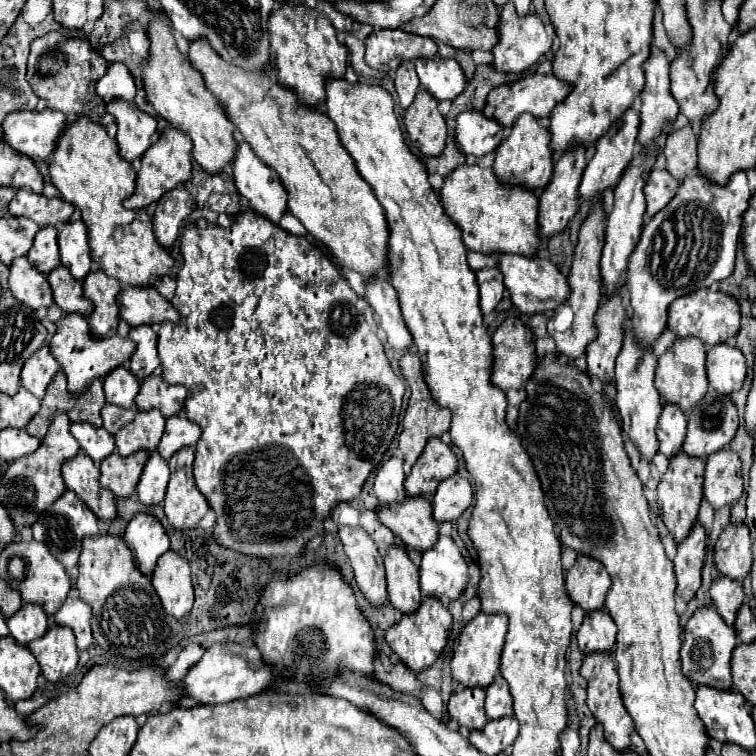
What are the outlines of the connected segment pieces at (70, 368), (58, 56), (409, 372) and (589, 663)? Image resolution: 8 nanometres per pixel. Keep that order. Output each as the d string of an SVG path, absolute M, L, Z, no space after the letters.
M67 314L57 322L57 332L49 348L51 348L51 354L57 358L57 362L61 364L67 376L67 386L73 394L83 392L95 378L107 376L115 366L129 362L135 350L131 338L121 338L117 334L113 338L93 338L87 320L81 314Z
M49 32L35 38L31 44L31 54L27 62L27 82L33 92L47 102L47 108L61 110L71 120L87 116L91 122L109 126L113 116L107 114L103 100L95 94L95 82L107 72L107 62L85 38L63 38L61 32Z
M407 352L401 360L399 360L399 366L401 366L401 372L405 376L405 380L409 382L411 386L411 400L409 400L409 406L405 410L405 418L403 418L403 432L399 436L399 450L403 452L403 460L413 466L415 460L421 456L425 444L429 438L441 438L443 432L449 430L449 422L451 422L451 412L447 408L441 408L433 402L431 394L429 394L429 388L423 380L423 374L421 374L421 360L417 354L411 354Z
M595 652L583 658L583 666L581 666L581 676L587 680L587 706L593 712L595 720L599 724L603 724L605 730L605 738L609 744L615 746L615 750L629 750L631 746L631 732L633 732L633 720L629 716L629 712L623 706L621 700L621 690L619 690L619 676L615 670L615 662L613 656L609 652Z

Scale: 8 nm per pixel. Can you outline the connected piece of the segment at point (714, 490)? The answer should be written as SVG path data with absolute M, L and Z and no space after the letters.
M721 450L721 454L711 454L707 458L703 474L703 496L713 504L713 508L731 506L743 494L741 460L733 450Z

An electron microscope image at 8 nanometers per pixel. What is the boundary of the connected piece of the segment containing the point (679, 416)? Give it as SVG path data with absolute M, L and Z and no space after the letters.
M671 402L663 404L655 432L661 442L659 452L663 452L667 458L681 450L681 442L685 440L685 414L679 410L679 406L673 406Z

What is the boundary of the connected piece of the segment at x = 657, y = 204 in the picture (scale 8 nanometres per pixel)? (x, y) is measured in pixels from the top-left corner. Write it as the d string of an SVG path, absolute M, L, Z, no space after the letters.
M653 168L647 184L645 184L645 196L647 196L647 212L645 218L653 218L661 208L669 204L669 200L675 196L679 182L667 172L667 170L657 170Z

